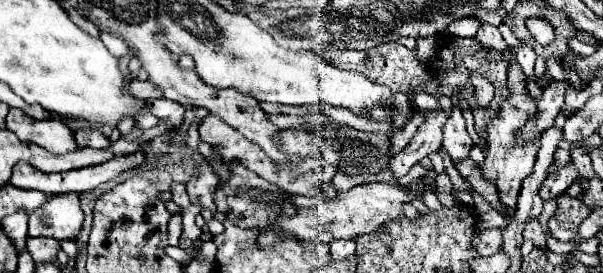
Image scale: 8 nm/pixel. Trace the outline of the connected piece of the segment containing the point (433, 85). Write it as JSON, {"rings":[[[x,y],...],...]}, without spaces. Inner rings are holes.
{"rings":[[[452,39],[448,41],[446,45],[438,47],[438,53],[432,57],[432,61],[428,63],[428,67],[420,65],[414,51],[406,49],[402,43],[384,43],[380,47],[374,47],[374,49],[368,49],[368,51],[340,51],[340,49],[330,49],[330,51],[324,51],[320,53],[328,63],[332,63],[334,67],[338,69],[346,69],[346,71],[358,71],[362,75],[366,75],[368,79],[372,79],[374,83],[380,83],[380,85],[386,85],[392,89],[392,93],[398,93],[398,91],[414,91],[414,93],[420,93],[420,91],[426,91],[434,97],[438,95],[452,95],[458,87],[462,87],[462,99],[468,101],[468,105],[472,107],[472,113],[474,113],[474,119],[476,119],[476,131],[482,139],[486,139],[486,125],[488,121],[496,115],[496,109],[500,109],[500,103],[508,97],[508,89],[506,89],[506,67],[508,67],[508,59],[488,59],[488,61],[478,61],[474,57],[474,53],[482,49],[482,45],[478,45],[474,39]],[[472,73],[478,73],[482,77],[486,77],[494,89],[496,89],[496,95],[490,103],[488,109],[482,109],[478,107],[478,103],[474,101],[473,86],[470,82],[470,76]]]}

